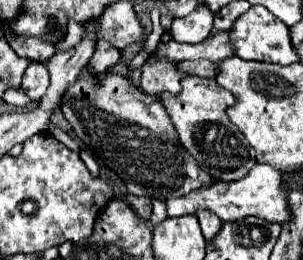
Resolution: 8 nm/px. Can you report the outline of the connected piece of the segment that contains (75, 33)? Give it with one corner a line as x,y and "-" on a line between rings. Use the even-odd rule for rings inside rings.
72,20
72,24
68,24
68,34
66,34
66,38
56,44
56,52
66,52
66,50
74,48
76,44
82,42
84,36
86,36
86,28
84,28
82,24
78,24
78,22

